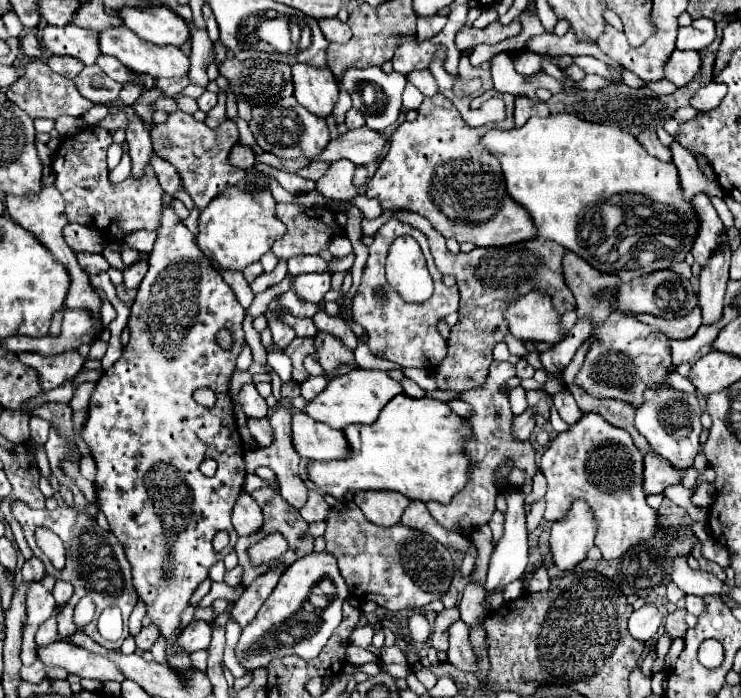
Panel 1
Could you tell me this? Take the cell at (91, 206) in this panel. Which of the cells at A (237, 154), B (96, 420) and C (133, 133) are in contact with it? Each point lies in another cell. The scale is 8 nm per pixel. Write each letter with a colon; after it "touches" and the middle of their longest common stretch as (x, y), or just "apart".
A: apart
B: touches (161, 218)
C: touches (142, 175)

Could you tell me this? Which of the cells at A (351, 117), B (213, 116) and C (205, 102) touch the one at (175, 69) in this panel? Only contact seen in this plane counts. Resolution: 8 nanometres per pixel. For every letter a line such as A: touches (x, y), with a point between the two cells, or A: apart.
A: apart
B: apart
C: apart

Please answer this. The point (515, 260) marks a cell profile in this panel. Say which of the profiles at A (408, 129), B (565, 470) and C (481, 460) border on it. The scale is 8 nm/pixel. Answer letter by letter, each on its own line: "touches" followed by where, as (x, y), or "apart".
A: touches (422, 216)
B: apart
C: touches (483, 382)

